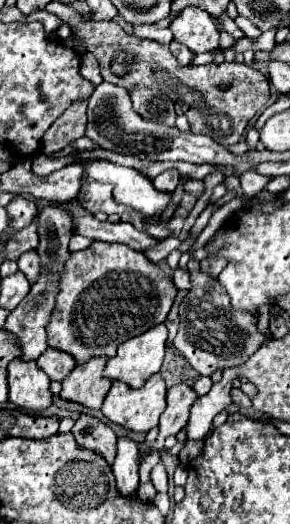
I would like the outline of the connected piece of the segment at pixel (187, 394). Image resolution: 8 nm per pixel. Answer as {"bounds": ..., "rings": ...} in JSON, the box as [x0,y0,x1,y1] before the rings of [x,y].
{"bounds":[140,384,196,462],"rings":[[[176,384],[172,388],[168,388],[166,394],[166,410],[160,416],[160,434],[154,440],[154,444],[142,444],[140,446],[140,462],[144,460],[144,456],[152,450],[162,450],[164,448],[164,440],[168,436],[176,436],[182,426],[188,422],[188,414],[190,414],[190,406],[196,400],[196,392],[188,386],[188,384]]]}

